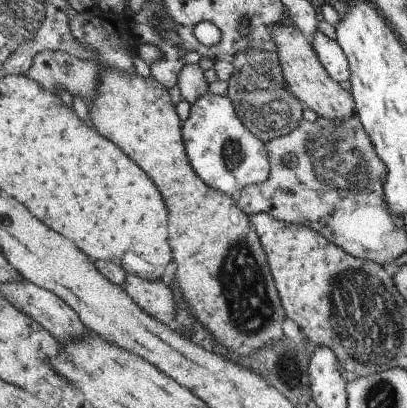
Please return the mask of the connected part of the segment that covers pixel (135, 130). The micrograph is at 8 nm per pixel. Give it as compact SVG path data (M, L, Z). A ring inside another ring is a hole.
M103 68L98 73L94 97L88 104L88 122L100 136L115 144L129 159L133 159L145 175L159 189L169 215L167 233L173 261L177 263L174 277L187 305L193 309L193 317L203 323L229 351L239 355L249 355L257 347L270 346L281 336L281 323L286 317L280 304L274 281L267 265L256 231L250 220L230 196L221 193L206 183L189 165L184 152L181 135L181 121L175 106L169 100L166 87L163 87L153 76L142 77L135 71L122 72L117 68Z

